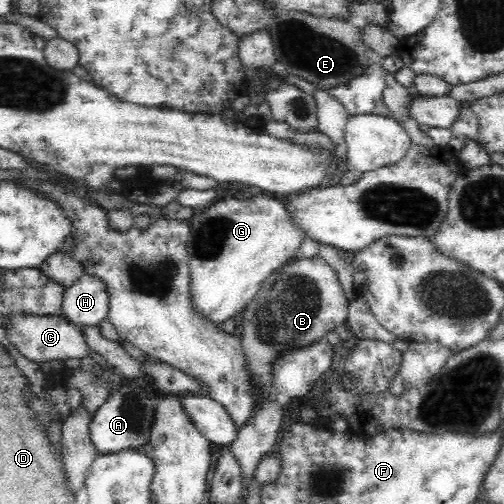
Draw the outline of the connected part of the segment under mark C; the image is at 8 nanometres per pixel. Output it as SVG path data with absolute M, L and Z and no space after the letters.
M62 315L58 316L16 316L10 320L10 326L4 330L5 336L24 358L42 364L53 360L81 360L90 349L86 342L86 333L82 327L68 322Z

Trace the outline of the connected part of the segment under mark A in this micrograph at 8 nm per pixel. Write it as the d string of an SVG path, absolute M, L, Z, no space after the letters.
M124 385L118 392L109 394L108 400L92 416L90 439L100 454L140 448L148 440L152 416L154 416L154 404L140 385Z

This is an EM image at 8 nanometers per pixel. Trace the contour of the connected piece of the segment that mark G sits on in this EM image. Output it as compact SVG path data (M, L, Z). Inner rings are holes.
M258 194L258 196L248 196L248 198L242 198L242 202L238 202L238 200L222 200L222 202L216 202L216 204L211 203L203 212L204 214L200 214L200 216L193 215L188 220L191 229L187 241L190 264L190 305L192 305L192 311L194 311L199 318L209 320L209 323L213 324L213 326L221 326L226 320L234 318L234 316L237 316L247 308L250 300L252 300L258 293L258 290L260 290L261 282L264 279L267 279L280 266L292 262L292 260L299 255L300 246L306 237L289 222L289 214L287 214L285 208L276 199L270 196L260 196L260 194Z

